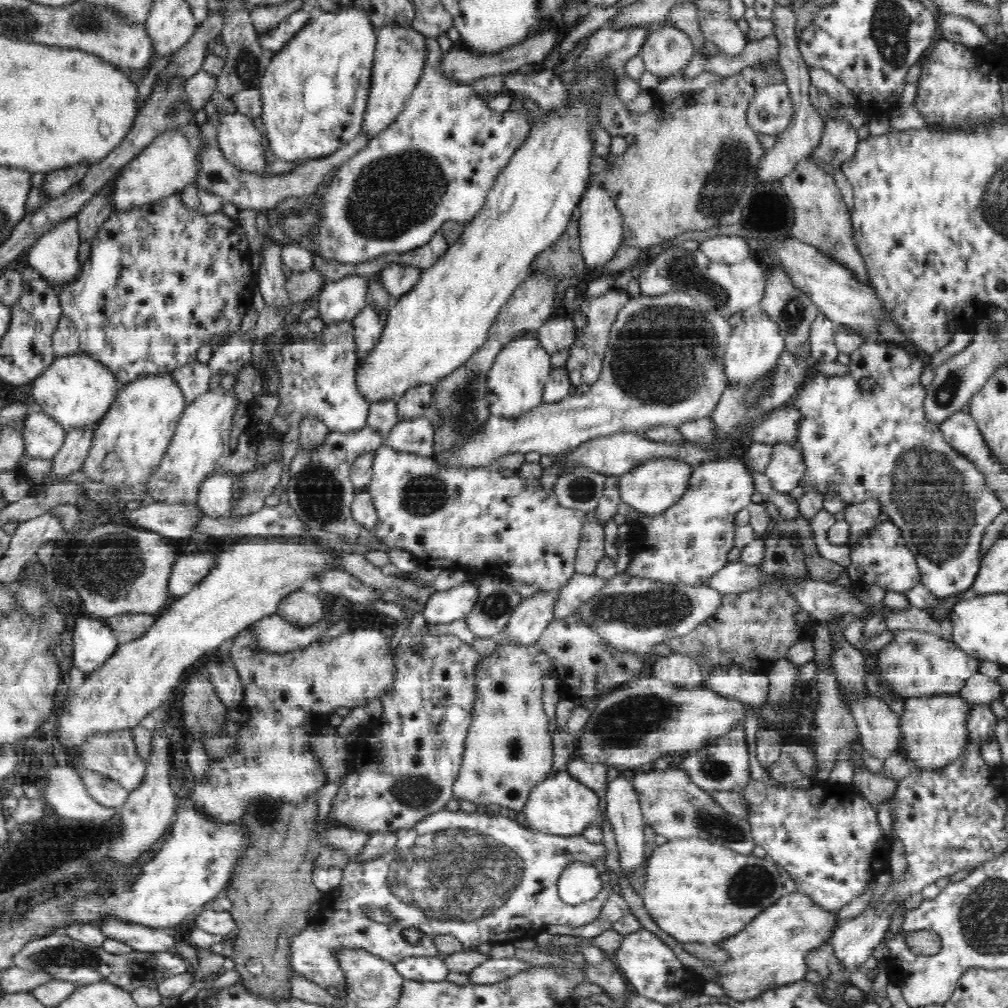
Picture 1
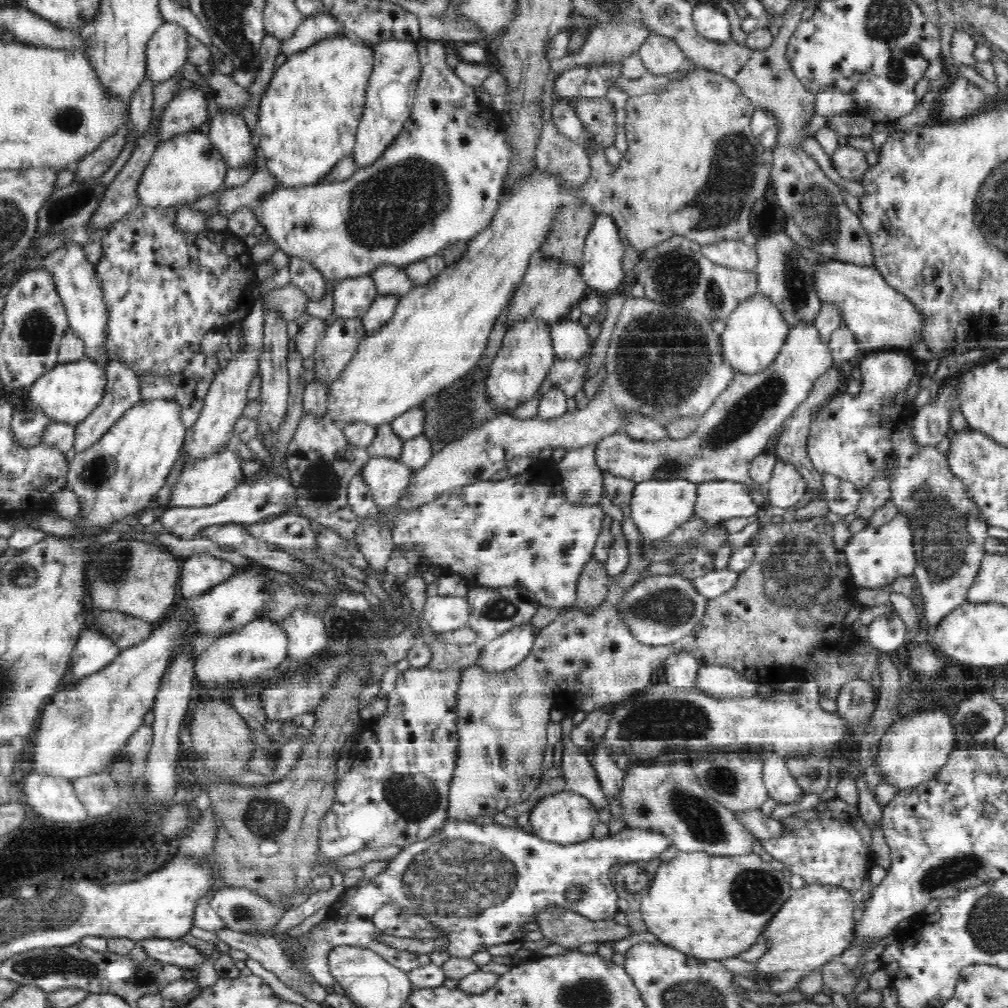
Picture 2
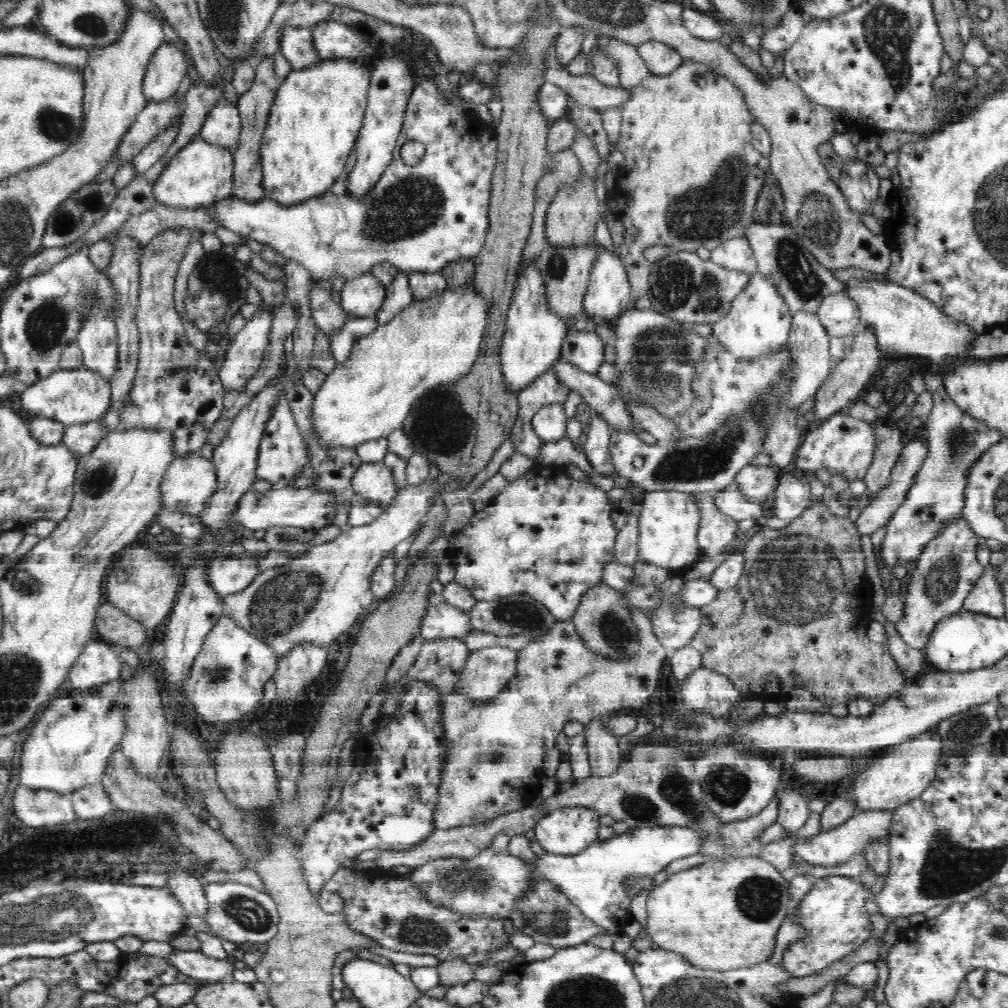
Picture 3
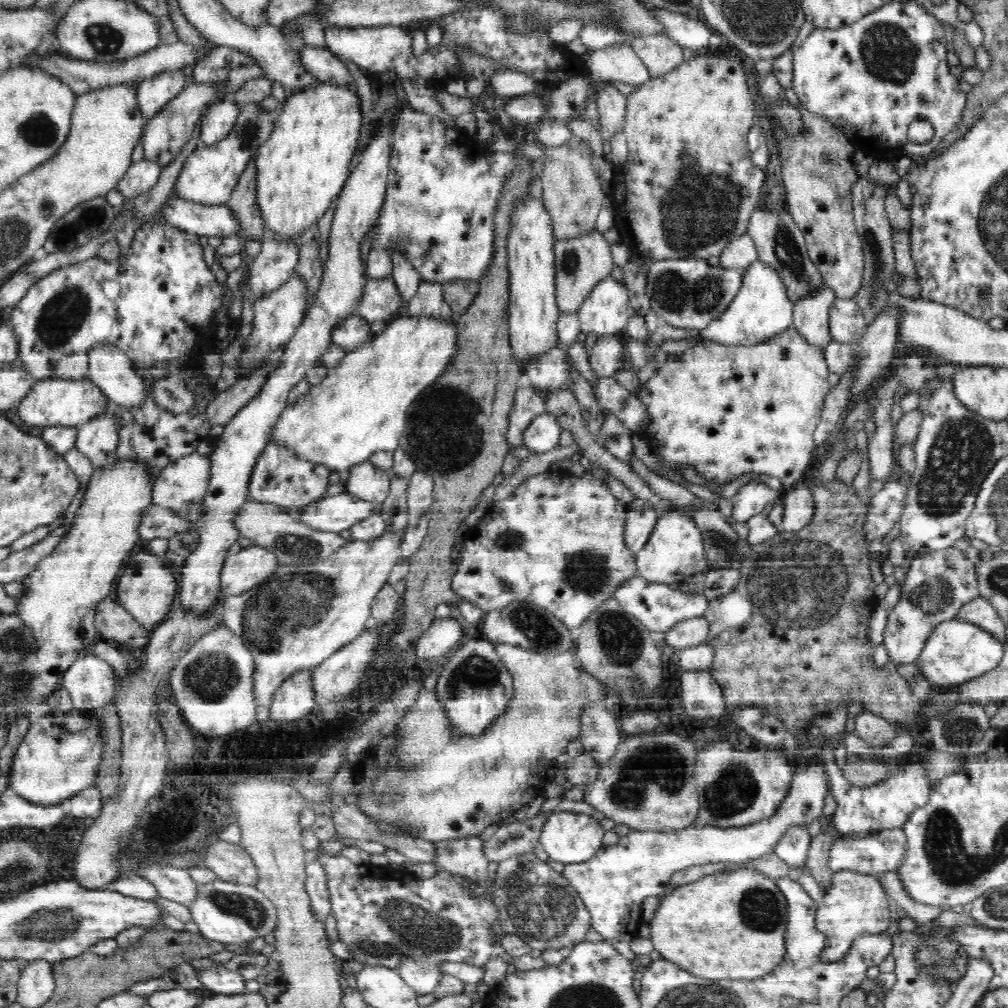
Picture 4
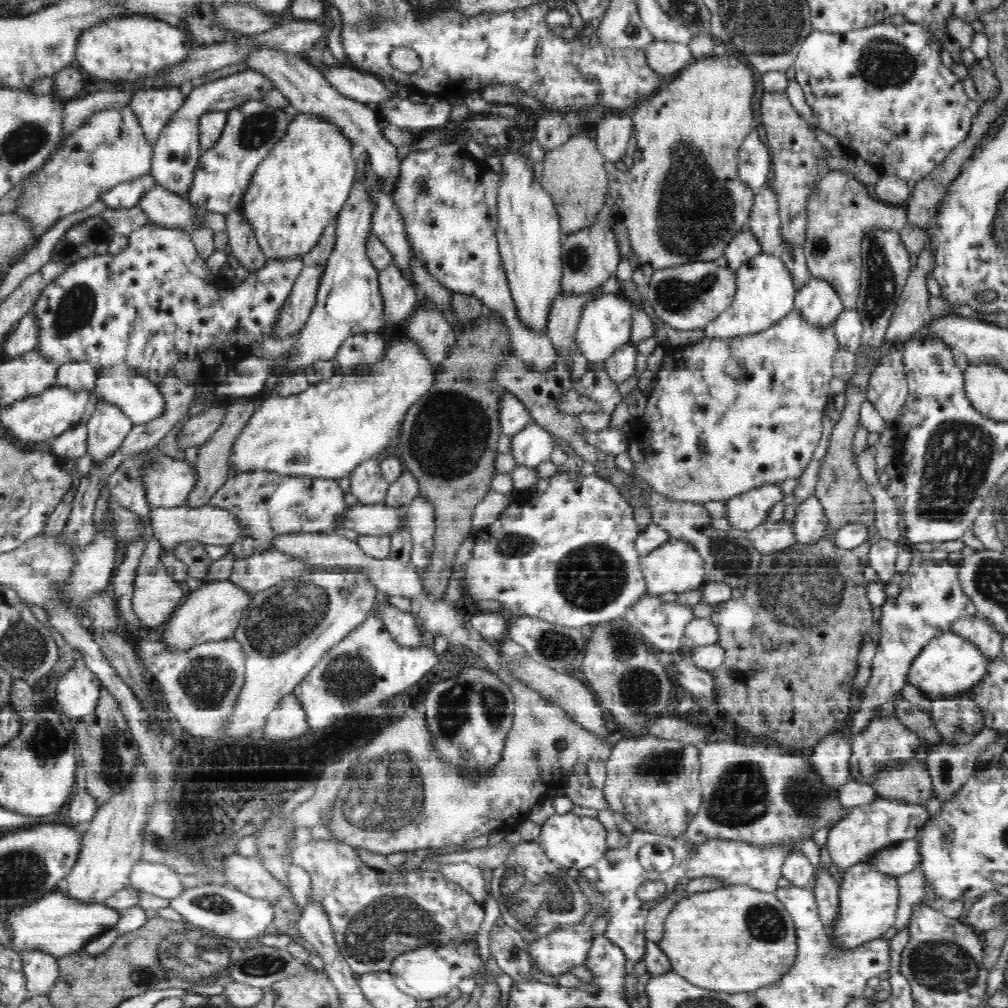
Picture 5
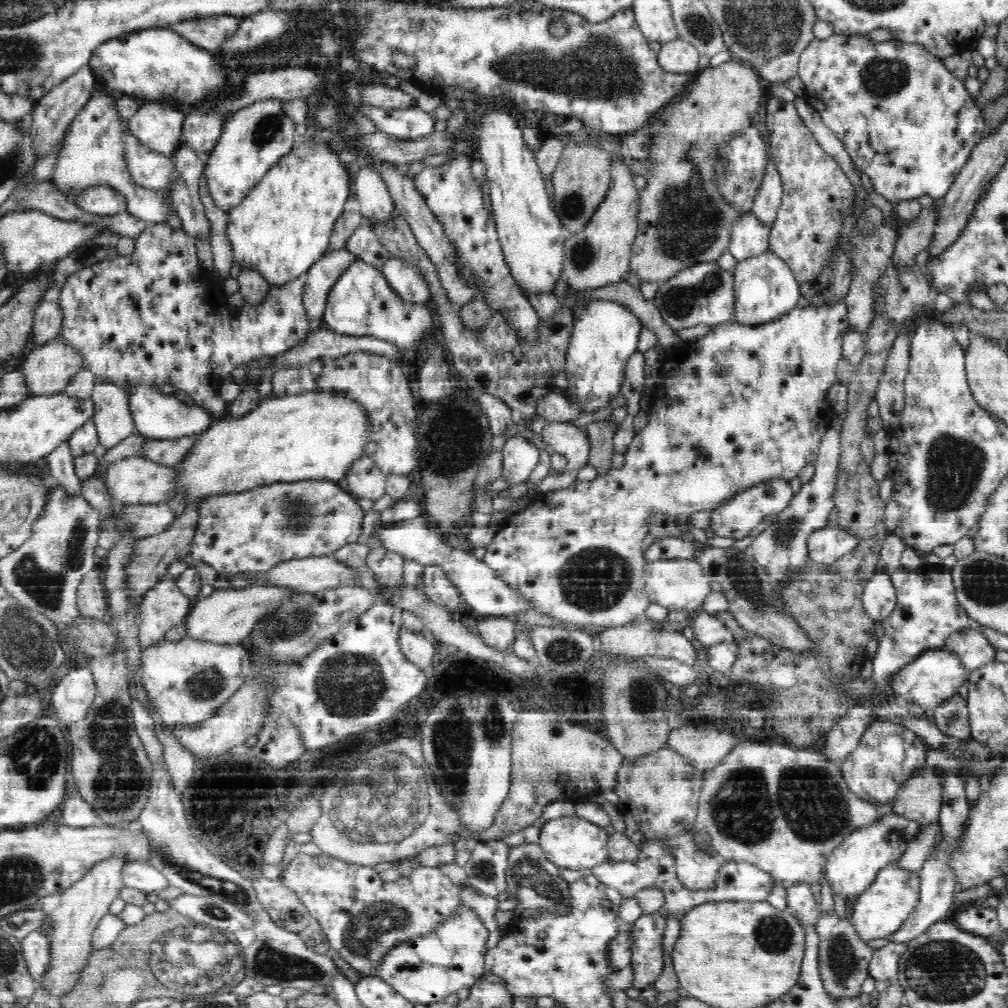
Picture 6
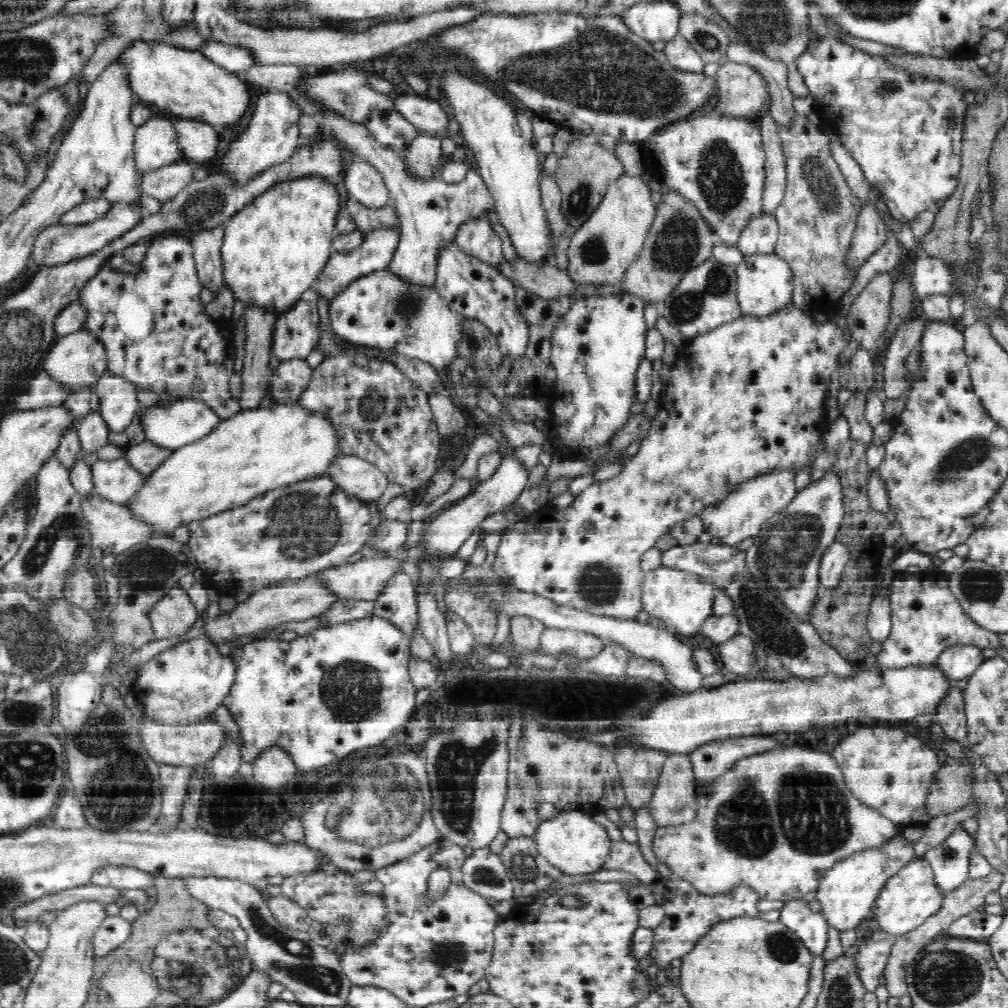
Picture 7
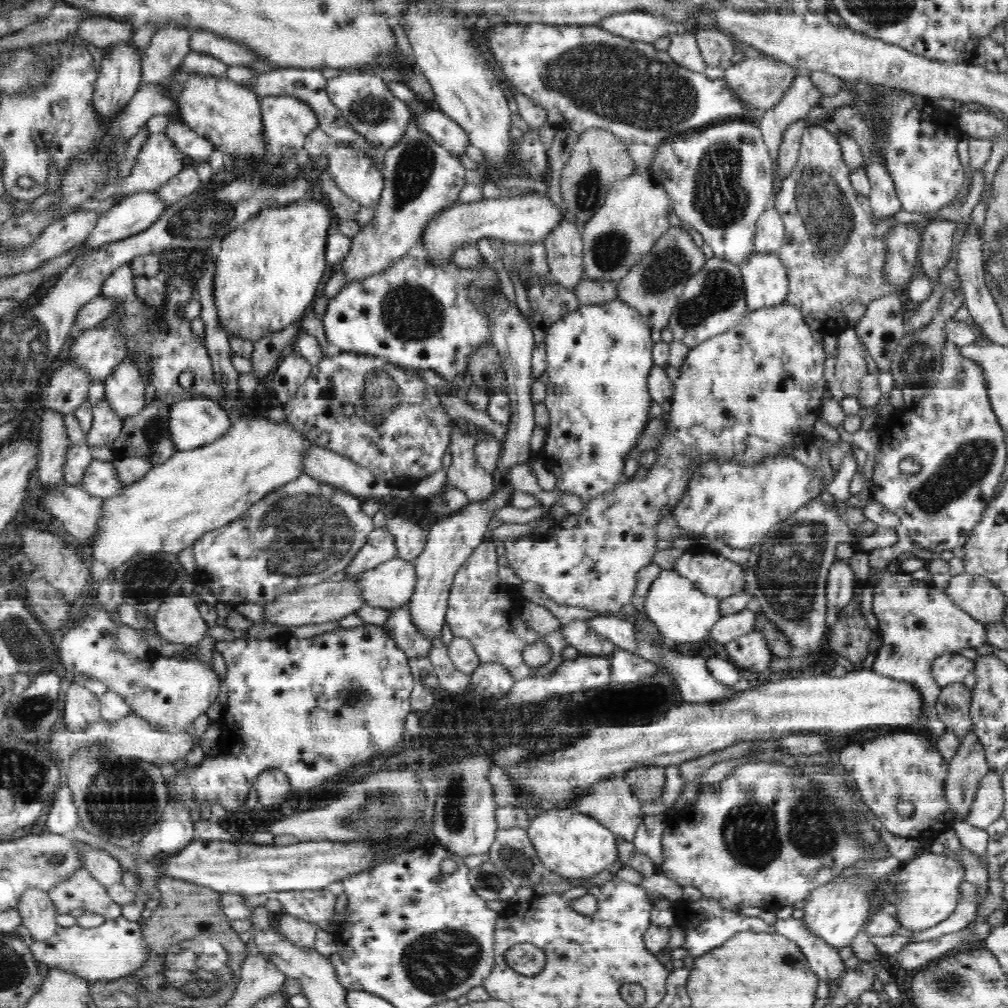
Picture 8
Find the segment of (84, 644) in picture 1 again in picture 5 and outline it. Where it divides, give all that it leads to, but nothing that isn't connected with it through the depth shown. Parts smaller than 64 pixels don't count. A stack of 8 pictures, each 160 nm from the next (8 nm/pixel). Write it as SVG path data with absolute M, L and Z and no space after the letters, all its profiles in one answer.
M82 660L73 664L74 666L70 670L59 674L55 696L62 712L77 721L93 714L98 699L100 698L100 688L102 684L98 682L98 677L88 669Z

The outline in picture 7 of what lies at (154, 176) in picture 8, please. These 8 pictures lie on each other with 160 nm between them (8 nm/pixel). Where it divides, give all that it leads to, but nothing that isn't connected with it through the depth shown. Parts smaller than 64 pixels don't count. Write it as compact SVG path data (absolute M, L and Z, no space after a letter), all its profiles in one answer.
M160 115L136 129L134 168L139 180L170 167L181 158L173 124L174 119Z

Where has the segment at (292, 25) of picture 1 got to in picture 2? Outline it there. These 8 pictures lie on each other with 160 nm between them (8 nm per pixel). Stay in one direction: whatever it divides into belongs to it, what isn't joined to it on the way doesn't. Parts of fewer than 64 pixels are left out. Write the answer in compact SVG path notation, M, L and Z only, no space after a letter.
M316 15L305 18L302 26L298 26L299 32L287 43L282 43L281 52L286 57L294 56L302 50L308 50L316 42L324 38L334 38L334 36L344 35L341 24L329 15Z

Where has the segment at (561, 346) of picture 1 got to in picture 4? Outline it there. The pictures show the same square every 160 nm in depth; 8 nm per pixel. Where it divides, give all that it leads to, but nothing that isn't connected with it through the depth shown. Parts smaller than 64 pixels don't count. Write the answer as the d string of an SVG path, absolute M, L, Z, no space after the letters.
M616 336L600 338L590 350L587 350L588 360L593 374L598 377L612 377L620 369L624 369L622 342Z

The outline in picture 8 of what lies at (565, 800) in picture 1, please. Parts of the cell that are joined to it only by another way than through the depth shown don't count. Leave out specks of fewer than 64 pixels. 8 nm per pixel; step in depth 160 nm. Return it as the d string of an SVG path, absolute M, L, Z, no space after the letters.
M572 808L562 811L546 811L531 816L527 835L549 874L562 878L590 878L595 874L605 875L604 868L616 862L619 846L616 835L600 821L590 815L574 811Z

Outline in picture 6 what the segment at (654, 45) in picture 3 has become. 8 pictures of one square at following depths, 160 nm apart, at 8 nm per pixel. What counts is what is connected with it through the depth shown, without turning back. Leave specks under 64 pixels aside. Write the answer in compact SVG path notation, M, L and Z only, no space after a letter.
M677 38L660 45L657 51L659 64L668 73L694 74L699 70L697 49L688 42Z

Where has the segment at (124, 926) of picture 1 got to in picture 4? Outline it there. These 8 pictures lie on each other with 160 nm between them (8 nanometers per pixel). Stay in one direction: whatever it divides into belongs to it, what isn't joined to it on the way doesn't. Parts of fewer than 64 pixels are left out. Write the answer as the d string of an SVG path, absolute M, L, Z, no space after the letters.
M210 966L208 970L198 972L202 988L215 994L244 994L246 982L240 974L228 971L225 966Z

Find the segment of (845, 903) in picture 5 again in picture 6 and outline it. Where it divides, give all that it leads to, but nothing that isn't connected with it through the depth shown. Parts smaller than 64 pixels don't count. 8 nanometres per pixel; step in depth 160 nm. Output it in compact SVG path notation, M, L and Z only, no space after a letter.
M898 864L888 866L880 871L875 882L868 888L868 892L864 892L858 898L858 902L852 907L852 914L849 917L860 941L867 943L871 940L884 939L888 938L890 934L898 932L918 902L919 884L918 872L900 868Z

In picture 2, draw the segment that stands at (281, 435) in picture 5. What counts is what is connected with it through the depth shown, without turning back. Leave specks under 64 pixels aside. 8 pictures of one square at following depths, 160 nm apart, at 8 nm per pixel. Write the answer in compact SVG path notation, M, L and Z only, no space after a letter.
M536 165L536 170L532 174L528 182L524 182L522 187L518 191L514 192L514 195L506 202L498 203L498 210L492 217L491 224L480 234L476 236L472 242L468 242L466 252L460 260L453 262L452 264L447 264L440 276L434 278L432 282L428 283L426 286L412 287L412 290L408 294L401 295L396 305L394 314L390 317L390 320L382 326L382 328L377 329L376 332L366 335L358 345L357 352L349 361L348 366L344 368L344 372L340 374L329 385L328 400L325 402L327 404L325 412L328 412L332 416L332 420L341 428L348 426L348 424L356 424L361 422L365 426L370 426L374 428L380 428L384 424L391 423L398 416L402 415L403 412L410 411L416 405L422 405L428 396L434 396L436 393L440 393L442 390L450 387L456 380L464 377L468 372L472 371L473 368L478 364L480 357L483 355L483 350L487 347L489 334L494 328L496 320L499 316L506 310L506 306L509 304L511 297L515 293L515 290L519 286L524 278L525 269L528 268L528 260L532 257L534 252L541 249L542 244L544 244L545 234L548 233L549 224L553 220L553 216L559 209L561 201L564 200L565 194L568 192L564 185L560 185L560 179L556 175L550 175L550 173L544 173L538 169Z

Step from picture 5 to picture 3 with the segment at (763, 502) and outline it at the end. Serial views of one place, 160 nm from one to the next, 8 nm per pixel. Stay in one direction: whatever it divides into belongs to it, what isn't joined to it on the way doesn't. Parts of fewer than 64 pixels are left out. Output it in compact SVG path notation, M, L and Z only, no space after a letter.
M746 466L738 472L735 482L738 492L752 503L764 502L779 484L779 472L768 466Z

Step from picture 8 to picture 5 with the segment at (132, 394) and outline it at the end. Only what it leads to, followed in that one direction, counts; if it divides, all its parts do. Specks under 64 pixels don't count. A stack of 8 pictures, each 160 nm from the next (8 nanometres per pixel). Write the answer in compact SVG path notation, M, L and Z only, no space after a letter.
M100 399L96 410L87 420L87 453L98 465L113 456L134 426L131 418L115 404Z

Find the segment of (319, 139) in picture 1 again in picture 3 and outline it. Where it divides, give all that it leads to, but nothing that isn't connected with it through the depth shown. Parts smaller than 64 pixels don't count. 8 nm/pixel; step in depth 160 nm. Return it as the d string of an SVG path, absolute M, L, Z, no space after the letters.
M323 59L323 62L300 71L290 71L278 87L270 118L265 124L260 146L262 186L265 198L277 206L288 208L320 198L340 176L346 159L355 149L365 118L371 69L362 61L352 59Z

